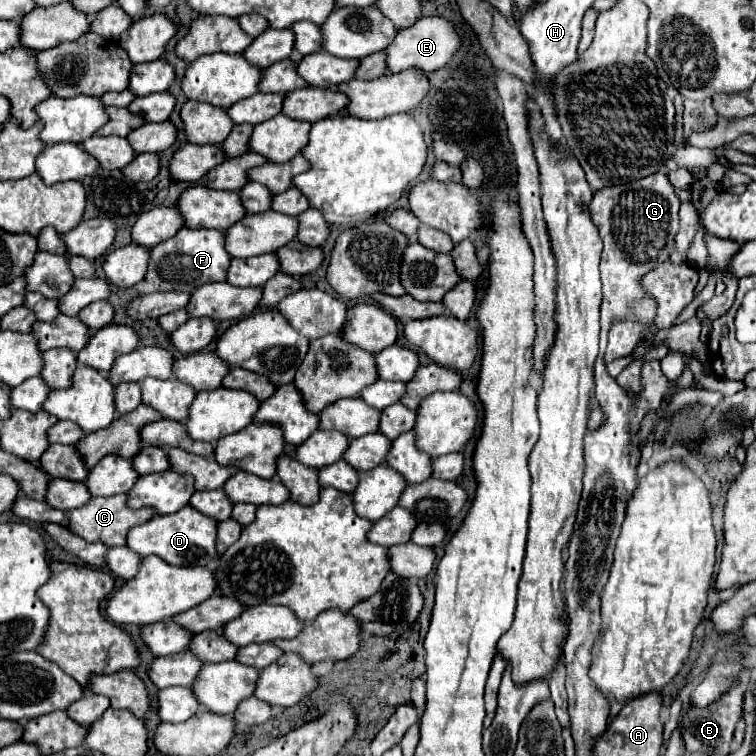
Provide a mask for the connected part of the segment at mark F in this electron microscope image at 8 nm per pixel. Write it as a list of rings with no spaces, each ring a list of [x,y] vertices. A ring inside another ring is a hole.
[[[180,229],[176,237],[162,241],[150,249],[148,269],[144,281],[150,281],[158,291],[192,293],[204,283],[224,281],[230,265],[230,255],[224,251],[224,233],[216,229]],[[180,247],[180,253],[178,253]]]

